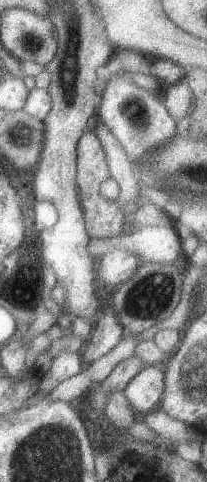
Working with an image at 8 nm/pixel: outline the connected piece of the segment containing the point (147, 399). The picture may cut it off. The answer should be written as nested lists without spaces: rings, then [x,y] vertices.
[[[146,365],[123,388],[124,396],[132,409],[148,412],[156,409],[164,390],[163,369],[157,365]]]

